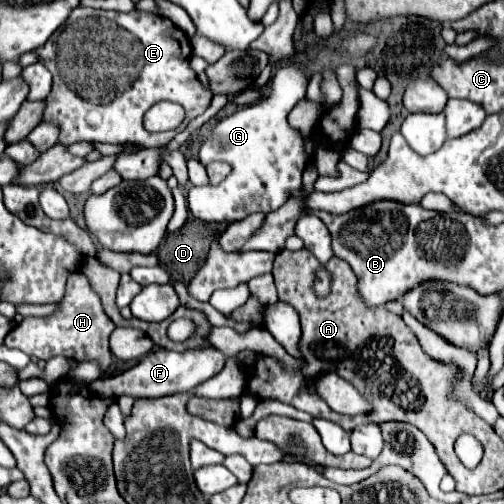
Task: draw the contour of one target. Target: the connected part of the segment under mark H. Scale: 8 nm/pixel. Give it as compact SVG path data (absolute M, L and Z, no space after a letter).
M73 272L73 276L67 278L67 292L59 302L57 312L47 318L25 318L7 334L5 346L23 350L27 356L40 356L44 360L53 356L65 356L77 362L99 360L101 368L107 370L111 364L111 350L107 340L113 330L115 324L103 312L99 294L91 288L87 276L81 276L81 272Z

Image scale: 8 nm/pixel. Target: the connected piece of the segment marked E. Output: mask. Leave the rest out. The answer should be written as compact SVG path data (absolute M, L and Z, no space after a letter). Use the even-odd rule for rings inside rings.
M75 8L67 18L67 24L55 32L55 38L59 66L55 64L55 40L49 40L37 50L37 54L53 74L53 88L47 96L43 120L55 120L61 126L59 142L63 144L89 140L109 144L135 142L145 148L159 148L169 144L175 134L183 132L187 124L203 114L211 104L213 94L203 90L197 74L189 66L189 38L165 16L141 10L121 14ZM65 80L75 88L75 92L65 84ZM161 100L181 104L185 108L185 120L171 132L151 134L143 128L143 114Z

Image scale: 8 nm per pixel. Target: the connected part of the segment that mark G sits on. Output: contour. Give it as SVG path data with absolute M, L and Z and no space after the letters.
M283 66L271 78L265 98L217 122L199 148L199 160L203 164L221 160L231 164L233 170L219 186L195 186L187 192L187 206L195 218L233 224L253 212L271 214L287 202L291 192L301 188L301 174L309 154L305 150L305 136L287 122L287 116L299 102L307 100L307 84L307 66Z

